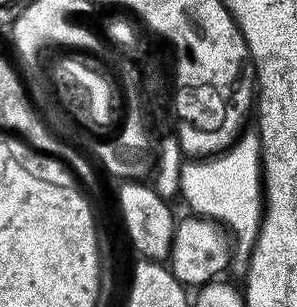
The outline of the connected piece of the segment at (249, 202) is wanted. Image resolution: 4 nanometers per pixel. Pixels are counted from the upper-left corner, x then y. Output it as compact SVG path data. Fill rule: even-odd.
M255 131L246 133L236 139L230 149L214 157L188 160L179 173L179 191L182 200L187 200L187 205L191 208L188 210L200 217L209 217L213 221L218 221L220 225L226 227L233 238L234 252L243 255L250 254L251 248L255 246L255 237L259 233L259 223L263 220L265 208L259 135Z

